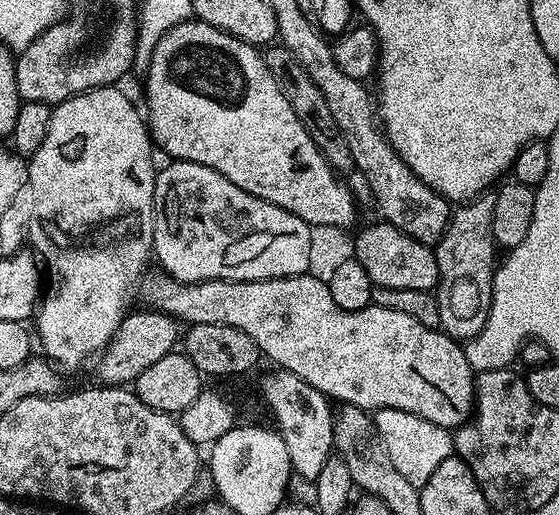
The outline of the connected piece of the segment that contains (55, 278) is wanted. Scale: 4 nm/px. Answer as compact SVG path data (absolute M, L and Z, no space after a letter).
M117 85L98 86L94 90L85 90L83 94L77 94L68 100L57 103L52 109L52 120L48 124L48 136L44 136L44 144L40 144L38 151L28 160L33 197L32 208L34 209L29 227L28 242L40 255L41 261L44 263L45 273L48 275L48 285L41 295L36 311L36 323L38 322L36 338L37 341L38 338L42 341L43 351L41 350L41 353L62 372L78 370L90 357L93 359L105 351L107 344L118 333L126 315L131 313L132 307L135 305L135 303L133 304L134 294L136 298L136 291L147 273L146 265L152 262L154 248L154 180L156 177L154 154L156 155L156 147L151 139L148 122L143 111L139 107L137 110L134 107L133 100L124 91L118 89Z

